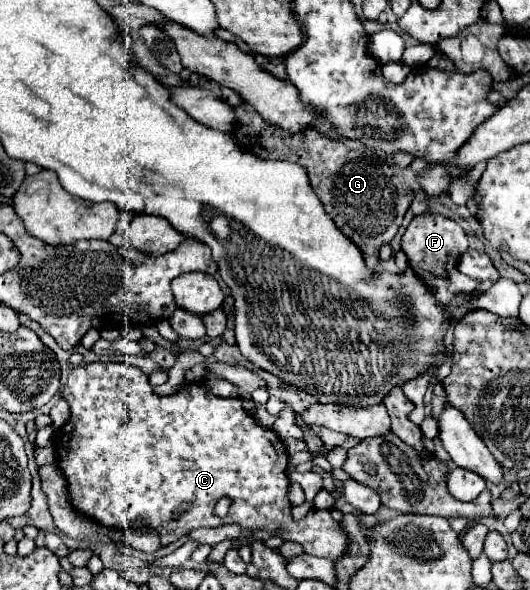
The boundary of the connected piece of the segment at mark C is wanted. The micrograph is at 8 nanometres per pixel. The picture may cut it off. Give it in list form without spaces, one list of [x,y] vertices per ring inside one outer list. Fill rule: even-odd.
[[[97,361],[97,363],[85,363],[81,367],[75,367],[71,373],[69,373],[69,379],[65,383],[65,389],[63,389],[63,399],[69,403],[71,407],[71,419],[69,423],[65,425],[65,429],[61,427],[61,437],[65,441],[55,441],[55,449],[57,449],[57,463],[67,479],[67,489],[69,489],[69,497],[71,497],[71,503],[73,507],[79,511],[79,513],[85,513],[93,519],[97,519],[101,525],[105,527],[121,527],[121,529],[139,529],[139,527],[153,527],[159,531],[161,535],[161,545],[169,545],[173,543],[175,539],[179,539],[181,535],[189,533],[191,529],[197,529],[197,527],[219,527],[219,525],[227,525],[227,523],[237,523],[245,529],[265,529],[265,531],[281,531],[281,537],[285,541],[297,541],[305,547],[305,553],[309,555],[315,555],[315,557],[325,557],[325,559],[339,559],[345,551],[347,551],[347,535],[343,533],[341,525],[337,521],[333,521],[331,513],[329,511],[315,511],[315,513],[308,513],[300,520],[295,520],[291,517],[291,503],[287,499],[287,487],[289,487],[289,477],[287,477],[287,463],[289,463],[289,455],[283,447],[283,441],[273,435],[271,429],[267,427],[261,427],[245,409],[243,409],[243,401],[239,397],[215,397],[207,387],[201,387],[201,389],[191,389],[191,391],[177,391],[173,395],[157,395],[153,391],[153,387],[149,385],[149,377],[139,369],[139,367],[133,367],[133,365],[127,365],[127,363],[103,363],[103,361]],[[227,495],[231,497],[231,507],[229,507],[229,513],[225,515],[225,519],[217,517],[215,515],[215,505],[217,501]],[[181,505],[189,505],[187,511],[183,511],[179,515],[179,519],[173,517],[175,509],[181,507]]]

